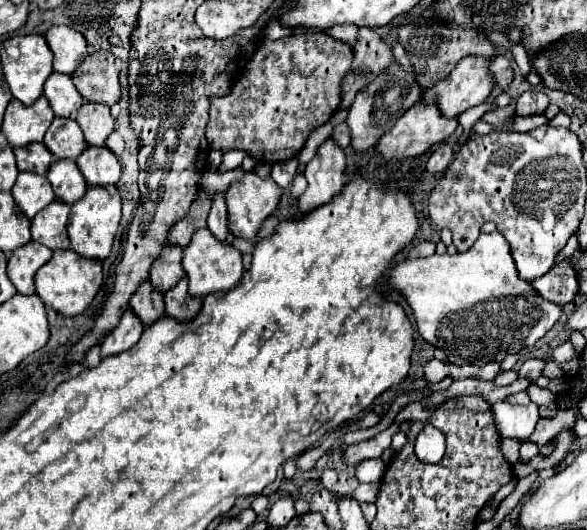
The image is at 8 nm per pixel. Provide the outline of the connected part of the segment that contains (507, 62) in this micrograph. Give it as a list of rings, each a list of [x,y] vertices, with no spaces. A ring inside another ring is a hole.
[[[499,54],[499,56],[495,56],[493,58],[493,64],[491,64],[491,70],[493,70],[493,74],[495,74],[495,80],[497,80],[497,84],[503,88],[503,86],[509,86],[511,82],[513,82],[513,78],[515,78],[515,72],[513,72],[513,68],[511,68],[511,58],[509,56],[505,56],[505,54]]]

